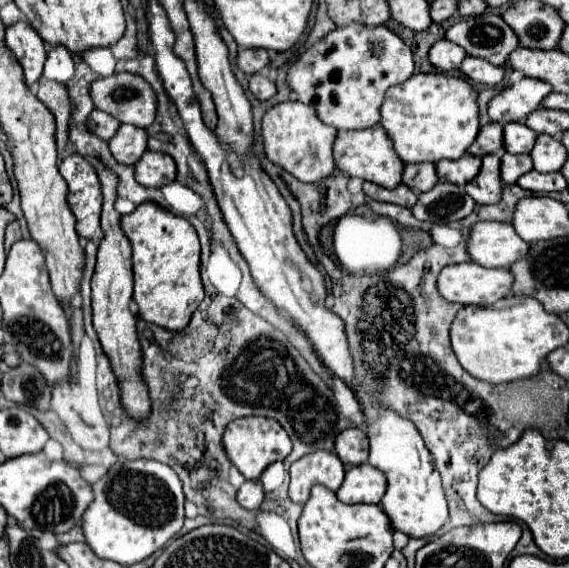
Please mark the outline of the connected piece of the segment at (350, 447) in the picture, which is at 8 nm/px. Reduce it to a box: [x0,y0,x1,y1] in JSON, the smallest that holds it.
[335,428,369,466]

